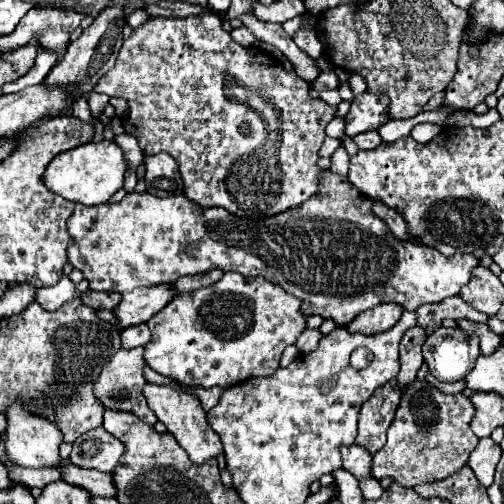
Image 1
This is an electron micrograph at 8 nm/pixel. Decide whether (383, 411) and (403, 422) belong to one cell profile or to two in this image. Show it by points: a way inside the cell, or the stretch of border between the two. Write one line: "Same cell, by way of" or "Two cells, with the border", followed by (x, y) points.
Two cells, with the border (373, 457), (387, 442), (387, 431), (400, 405), (401, 393)

